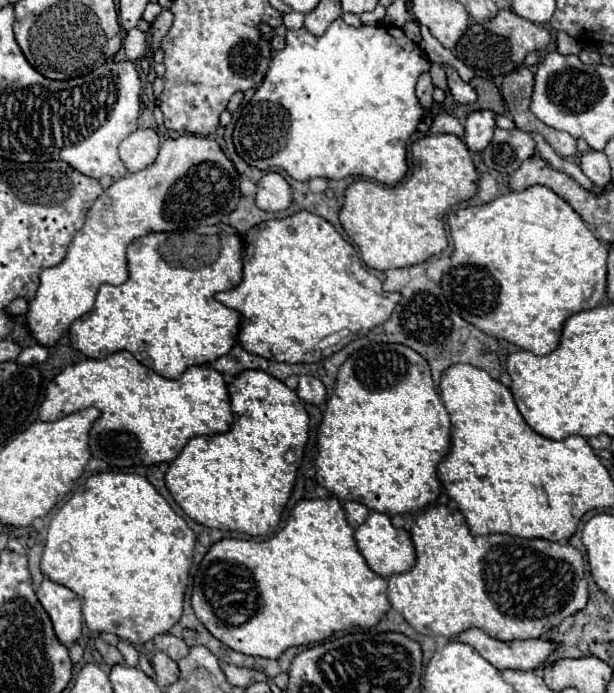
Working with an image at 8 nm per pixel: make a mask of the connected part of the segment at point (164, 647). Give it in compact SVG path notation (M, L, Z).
M163 633L163 635L157 635L155 637L155 647L163 653L167 653L171 659L179 661L181 657L185 657L189 653L189 647L183 643L183 639L179 637L173 637L169 633Z

